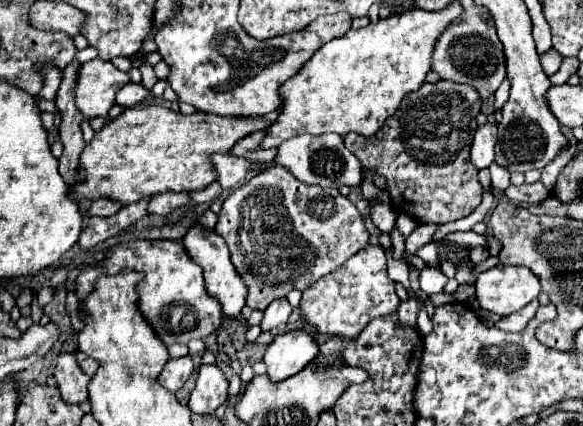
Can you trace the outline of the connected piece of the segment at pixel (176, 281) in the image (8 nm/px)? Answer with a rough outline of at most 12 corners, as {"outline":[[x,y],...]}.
{"outline":[[172,240],[114,246],[82,270],[78,298],[100,272],[144,272],[140,310],[166,346],[222,326],[200,266]]}

